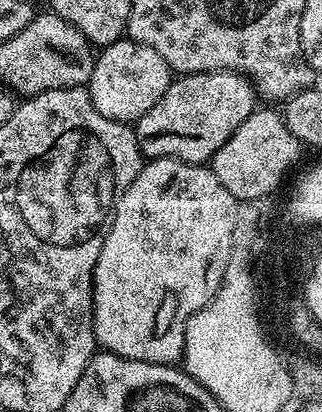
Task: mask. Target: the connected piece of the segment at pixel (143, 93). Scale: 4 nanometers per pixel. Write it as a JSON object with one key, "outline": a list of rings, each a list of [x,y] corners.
{"outline":[[[122,39],[104,46],[96,54],[87,88],[91,103],[95,111],[99,111],[99,115],[135,123],[140,117],[147,115],[147,111],[151,111],[151,107],[155,107],[159,99],[163,99],[170,80],[170,67],[163,55],[159,55],[159,51],[140,45],[137,41]]]}

